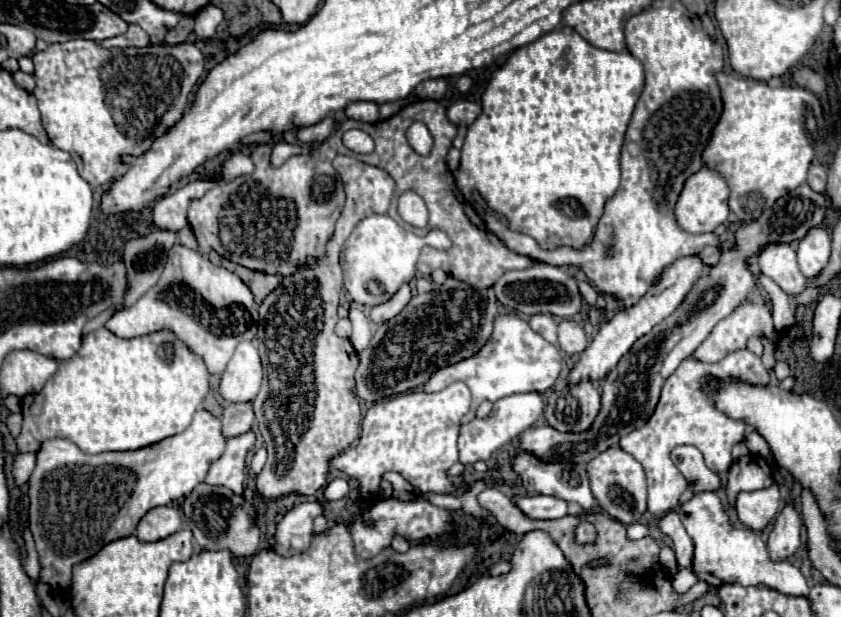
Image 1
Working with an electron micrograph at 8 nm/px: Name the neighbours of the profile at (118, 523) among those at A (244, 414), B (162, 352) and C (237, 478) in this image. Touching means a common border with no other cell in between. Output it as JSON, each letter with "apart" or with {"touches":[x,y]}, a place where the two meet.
{"A":{"touches":[221,430]},"B":{"touches":[121,450]},"C":{"touches":[214,460]}}

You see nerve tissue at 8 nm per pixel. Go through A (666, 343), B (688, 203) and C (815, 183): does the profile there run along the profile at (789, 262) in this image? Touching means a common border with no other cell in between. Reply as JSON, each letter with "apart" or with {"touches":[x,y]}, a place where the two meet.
{"A":{"touches":[775,243]},"B":"apart","C":"apart"}

